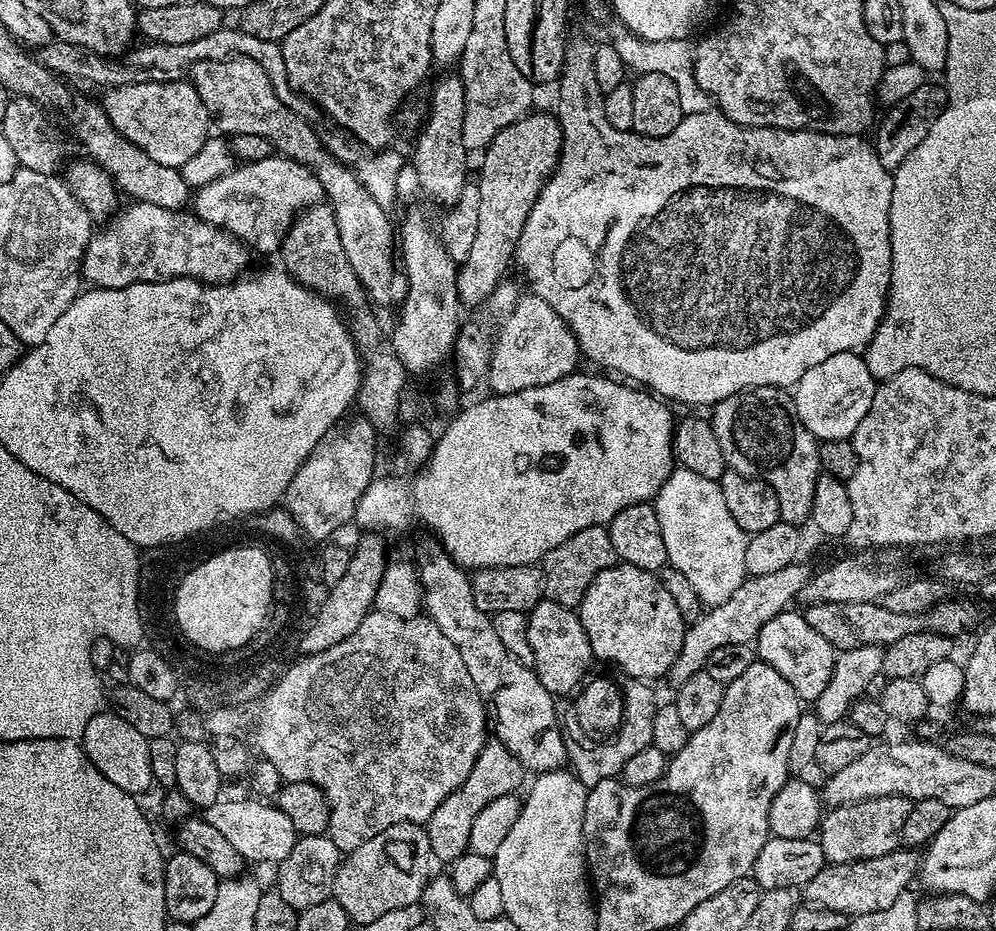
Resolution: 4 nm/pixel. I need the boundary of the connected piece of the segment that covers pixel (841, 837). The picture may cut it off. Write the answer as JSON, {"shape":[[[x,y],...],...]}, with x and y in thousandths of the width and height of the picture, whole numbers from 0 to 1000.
{"shape":[[[887,855],[834,869],[824,880],[821,890],[821,903],[830,927],[848,928],[901,914],[905,910],[906,883],[910,883],[916,866],[917,860],[909,855]]]}

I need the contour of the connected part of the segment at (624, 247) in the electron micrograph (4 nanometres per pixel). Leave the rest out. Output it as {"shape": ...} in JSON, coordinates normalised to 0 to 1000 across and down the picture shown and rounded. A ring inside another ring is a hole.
{"shape":[[[575,42],[568,55],[565,77],[560,85],[562,92],[562,108],[558,112],[556,124],[562,131],[562,139],[566,141],[566,156],[562,162],[562,173],[554,185],[554,190],[544,200],[536,221],[532,226],[532,234],[528,234],[528,243],[524,247],[524,256],[520,256],[520,264],[516,276],[517,287],[526,291],[530,300],[529,313],[533,317],[544,320],[548,329],[552,329],[568,346],[568,350],[576,359],[580,367],[585,386],[595,387],[603,391],[611,401],[626,406],[631,410],[638,410],[648,418],[654,419],[660,426],[668,431],[680,430],[683,434],[711,434],[718,436],[723,430],[733,427],[742,421],[750,421],[753,417],[785,417],[794,418],[809,397],[821,393],[821,389],[829,389],[829,385],[837,385],[842,378],[866,379],[876,365],[876,361],[882,354],[884,343],[888,340],[888,331],[892,328],[892,308],[896,298],[896,270],[894,269],[894,213],[896,212],[896,186],[887,180],[882,172],[882,165],[874,154],[870,155],[867,146],[838,146],[837,144],[825,144],[824,142],[810,142],[809,140],[785,140],[784,137],[749,137],[746,133],[739,133],[736,129],[730,129],[726,120],[712,118],[705,121],[693,121],[688,124],[687,130],[677,140],[677,144],[669,144],[665,148],[652,148],[643,146],[640,142],[626,142],[616,140],[612,131],[608,131],[608,118],[606,117],[606,99],[601,96],[597,87],[596,67],[598,53],[595,45],[590,43]]]}

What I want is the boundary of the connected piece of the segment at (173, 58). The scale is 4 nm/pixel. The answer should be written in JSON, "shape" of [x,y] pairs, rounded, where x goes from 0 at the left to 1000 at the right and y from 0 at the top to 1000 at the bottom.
{"shape":[[[223,28],[219,32],[215,32],[215,37],[207,37],[207,41],[199,41],[199,45],[187,45],[183,49],[167,49],[166,47],[145,45],[142,46],[143,49],[141,53],[138,50],[136,54],[130,55],[123,62],[99,60],[90,54],[86,54],[82,49],[74,49],[65,43],[53,42],[51,47],[47,47],[38,53],[38,63],[40,69],[49,73],[57,84],[67,84],[69,87],[85,86],[88,90],[104,90],[103,92],[119,95],[122,90],[146,90],[149,86],[151,88],[159,88],[160,90],[166,90],[172,86],[183,86],[186,85],[187,78],[193,74],[196,69],[204,64],[230,64],[231,62],[239,62],[240,60],[243,62],[251,62],[255,67],[259,67],[259,71],[263,71],[263,75],[267,75],[271,88],[277,93],[277,100],[285,106],[285,112],[288,116],[296,118],[296,120],[309,133],[314,135],[320,134],[320,129],[323,129],[323,121],[320,115],[314,112],[308,103],[298,102],[293,91],[289,89],[287,67],[283,62],[281,47],[275,43],[255,41],[255,37],[242,34],[240,29],[237,28],[233,28],[233,30],[229,29],[230,28]]]}

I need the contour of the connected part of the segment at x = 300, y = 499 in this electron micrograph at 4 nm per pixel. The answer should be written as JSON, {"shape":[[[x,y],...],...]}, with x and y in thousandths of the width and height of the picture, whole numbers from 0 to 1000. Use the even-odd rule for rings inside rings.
{"shape":[[[353,445],[348,449],[340,451],[323,470],[319,470],[319,479],[311,483],[307,496],[299,501],[299,509],[291,513],[291,522],[285,527],[284,540],[288,550],[294,554],[300,570],[307,577],[314,576],[320,582],[328,581],[344,563],[353,563],[359,539],[363,531],[374,518],[378,507],[378,461],[364,445]]]}

